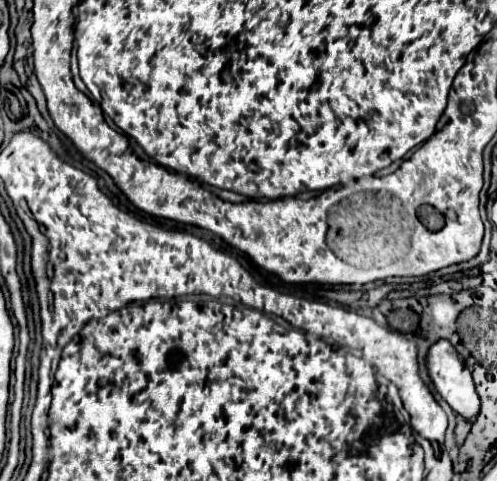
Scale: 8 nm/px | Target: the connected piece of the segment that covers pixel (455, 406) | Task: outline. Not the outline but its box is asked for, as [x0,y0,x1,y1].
[428,340,480,422]

